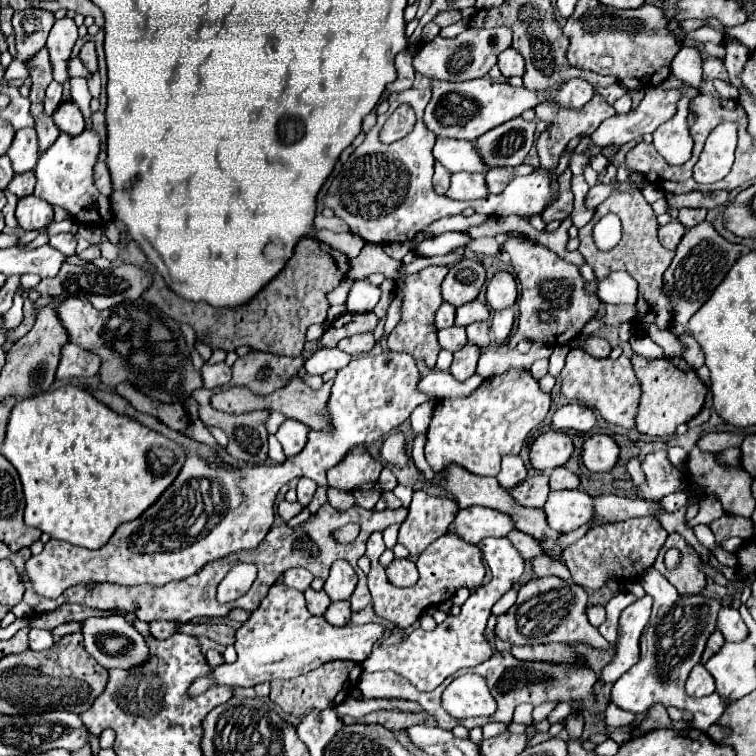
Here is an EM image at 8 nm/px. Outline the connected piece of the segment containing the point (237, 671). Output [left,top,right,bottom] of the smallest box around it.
[190,580,384,696]

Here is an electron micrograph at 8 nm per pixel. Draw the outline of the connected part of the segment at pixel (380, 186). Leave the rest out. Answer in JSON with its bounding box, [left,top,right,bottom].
[322,88,470,244]

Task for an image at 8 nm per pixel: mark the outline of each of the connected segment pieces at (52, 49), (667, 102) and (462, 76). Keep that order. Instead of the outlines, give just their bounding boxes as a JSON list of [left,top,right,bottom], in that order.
[[46,18,78,84],[590,86,682,148],[414,26,512,82]]

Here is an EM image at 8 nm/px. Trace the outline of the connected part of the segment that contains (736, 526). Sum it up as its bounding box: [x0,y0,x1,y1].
[709,514,752,547]

